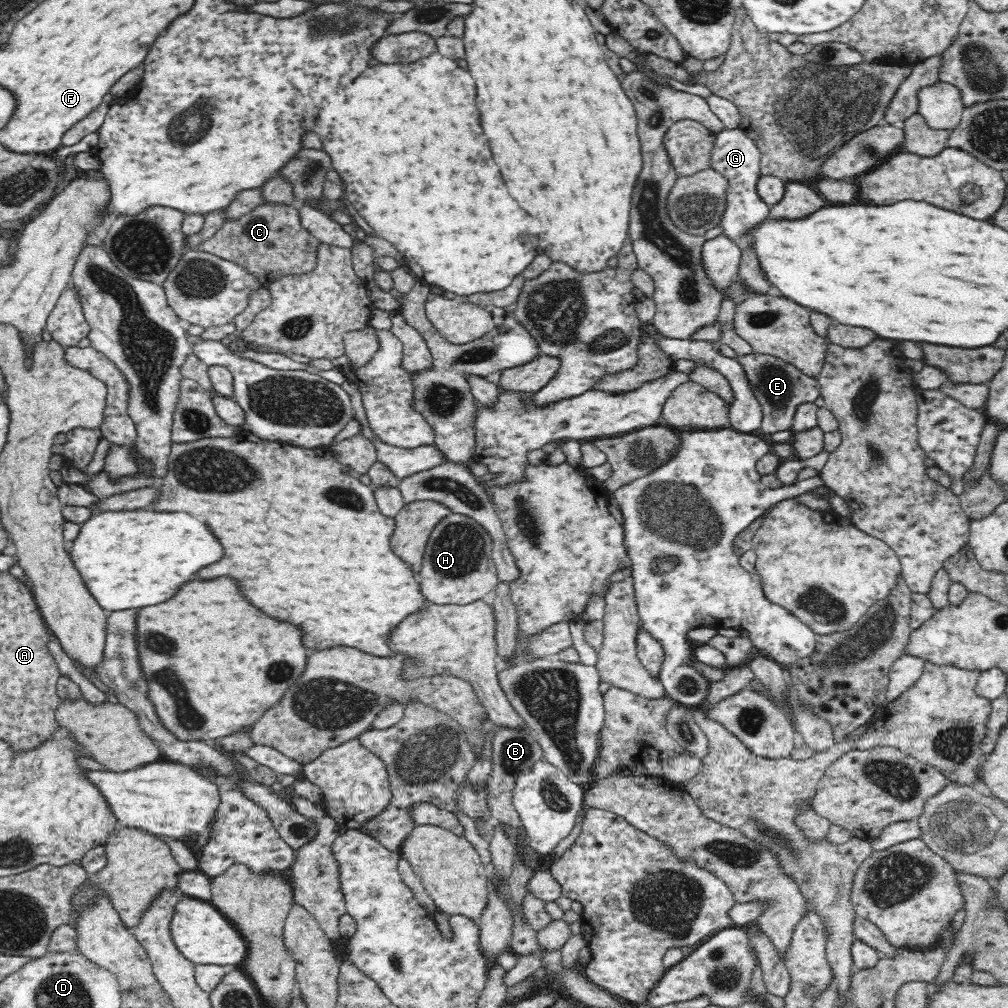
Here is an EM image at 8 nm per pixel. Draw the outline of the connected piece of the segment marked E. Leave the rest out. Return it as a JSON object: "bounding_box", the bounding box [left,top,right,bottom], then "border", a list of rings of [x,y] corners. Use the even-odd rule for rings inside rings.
{"bounding_box":[737,352,821,434],"border":[[[753,352],[748,356],[737,356],[738,362],[746,369],[746,375],[754,387],[754,393],[762,404],[764,416],[762,418],[762,432],[774,434],[779,430],[792,429],[793,416],[796,407],[803,402],[812,402],[821,395],[819,382],[816,378],[806,376],[789,362],[781,358],[774,358],[767,354]]]}

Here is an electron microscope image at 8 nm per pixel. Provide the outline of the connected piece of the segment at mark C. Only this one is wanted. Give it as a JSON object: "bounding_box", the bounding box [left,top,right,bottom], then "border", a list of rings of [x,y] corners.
{"bounding_box":[198,203,321,283],"border":[[[264,203],[238,220],[224,222],[212,238],[198,246],[198,250],[239,264],[260,282],[269,283],[277,277],[309,274],[318,264],[318,246],[321,243],[300,224],[298,205]]]}

